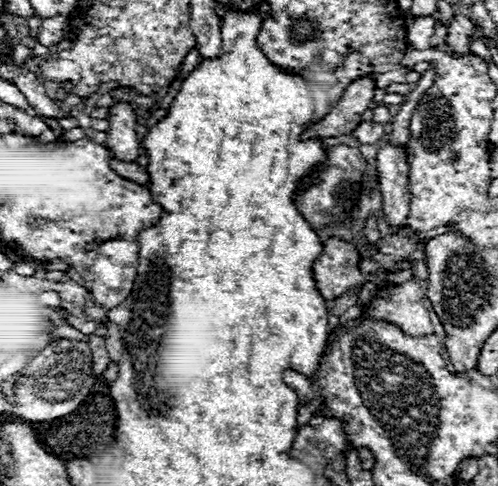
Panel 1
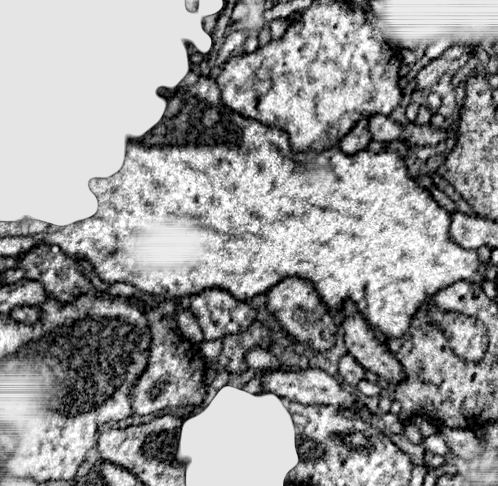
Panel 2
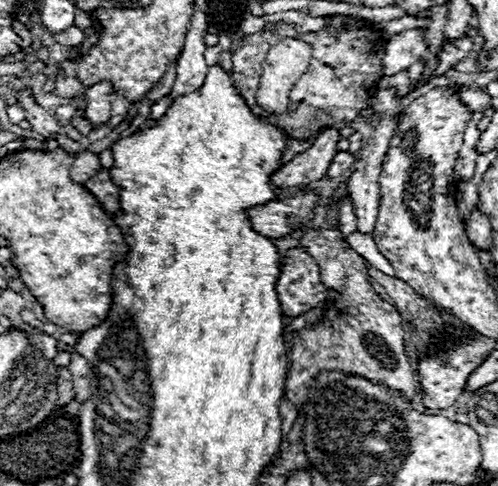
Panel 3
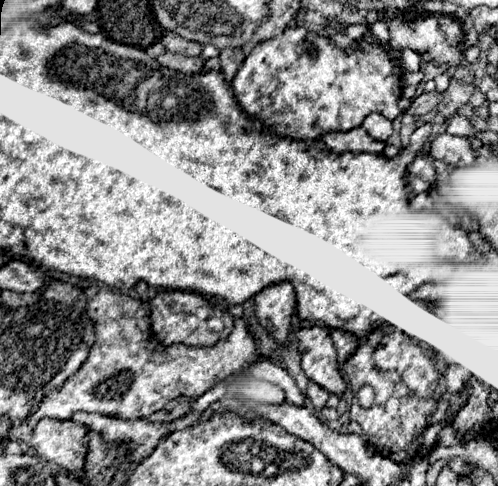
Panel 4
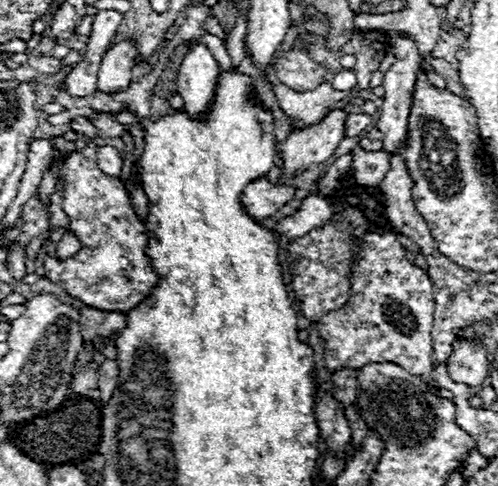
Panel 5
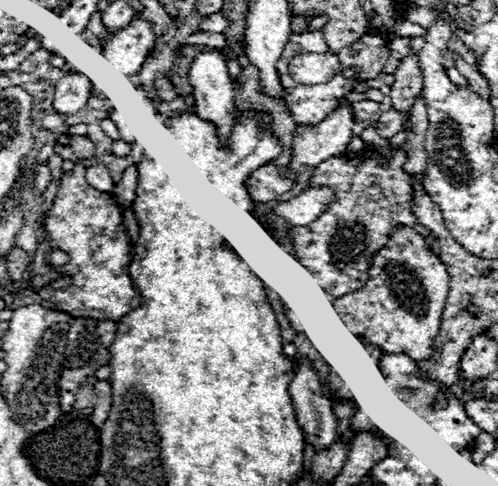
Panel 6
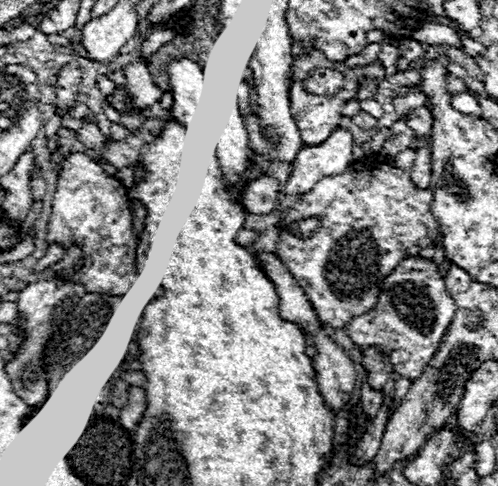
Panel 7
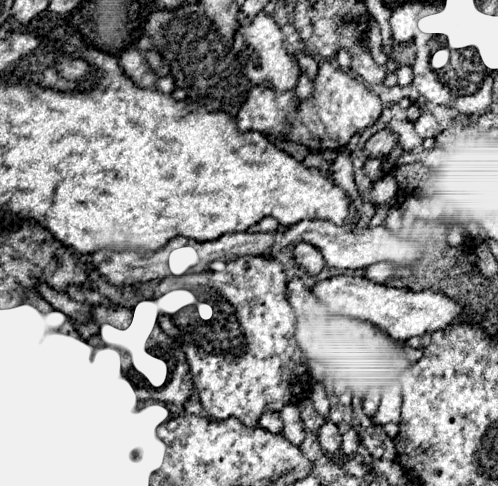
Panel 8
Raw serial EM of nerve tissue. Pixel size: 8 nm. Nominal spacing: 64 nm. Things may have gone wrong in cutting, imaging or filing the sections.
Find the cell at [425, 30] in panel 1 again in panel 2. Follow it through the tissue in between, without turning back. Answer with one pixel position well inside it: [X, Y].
[434, 445]

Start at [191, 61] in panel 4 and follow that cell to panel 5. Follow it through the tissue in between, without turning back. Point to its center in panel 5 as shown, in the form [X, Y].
[108, 371]

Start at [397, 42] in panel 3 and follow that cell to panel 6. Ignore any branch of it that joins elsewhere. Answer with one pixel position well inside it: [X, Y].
[408, 79]

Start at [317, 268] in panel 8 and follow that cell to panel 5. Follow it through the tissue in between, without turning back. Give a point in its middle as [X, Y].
[260, 200]

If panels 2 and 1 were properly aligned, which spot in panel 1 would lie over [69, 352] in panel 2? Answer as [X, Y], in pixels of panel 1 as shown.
[391, 408]

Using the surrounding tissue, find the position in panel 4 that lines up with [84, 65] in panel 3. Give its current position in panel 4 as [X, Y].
[485, 137]

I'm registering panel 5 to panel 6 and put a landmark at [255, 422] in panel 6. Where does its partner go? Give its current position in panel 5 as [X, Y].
[269, 408]

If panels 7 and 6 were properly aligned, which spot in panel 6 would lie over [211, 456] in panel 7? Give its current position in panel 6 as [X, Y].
[185, 457]

